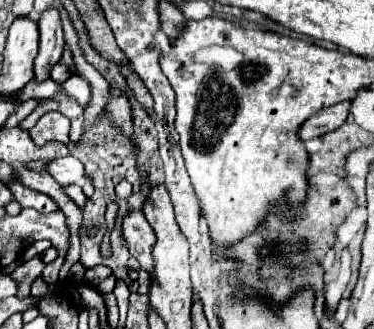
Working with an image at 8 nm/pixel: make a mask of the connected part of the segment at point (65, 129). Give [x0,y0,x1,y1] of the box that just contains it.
[30,112,70,144]

